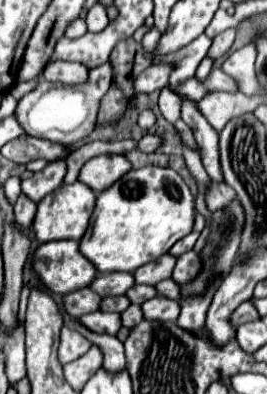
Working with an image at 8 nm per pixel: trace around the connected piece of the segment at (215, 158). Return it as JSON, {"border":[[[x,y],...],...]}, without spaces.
{"border":[[[183,97],[183,111],[181,119],[191,127],[195,133],[195,143],[199,147],[199,155],[203,161],[203,167],[211,181],[223,183],[223,173],[219,165],[219,147],[217,147],[217,131],[207,123],[207,119],[197,111],[197,107]]]}

